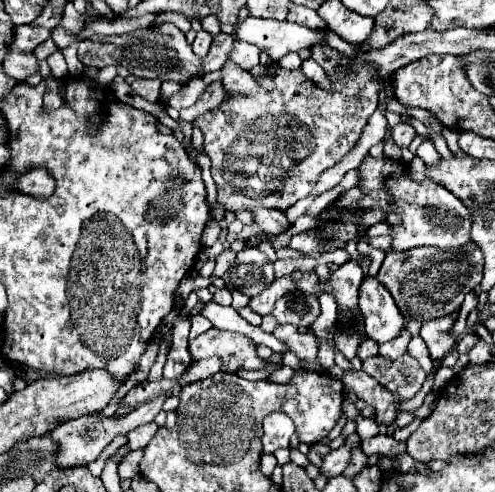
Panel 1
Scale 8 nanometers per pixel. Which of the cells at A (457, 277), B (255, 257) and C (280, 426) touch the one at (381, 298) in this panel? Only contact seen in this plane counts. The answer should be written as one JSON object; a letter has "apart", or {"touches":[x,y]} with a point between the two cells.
{"A":{"touches":[391,297]},"B":"apart","C":"apart"}

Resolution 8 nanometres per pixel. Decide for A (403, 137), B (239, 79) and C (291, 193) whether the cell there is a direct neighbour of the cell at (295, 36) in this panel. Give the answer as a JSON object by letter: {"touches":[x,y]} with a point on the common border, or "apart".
{"A":"apart","B":"apart","C":{"touches":[316,44]}}

